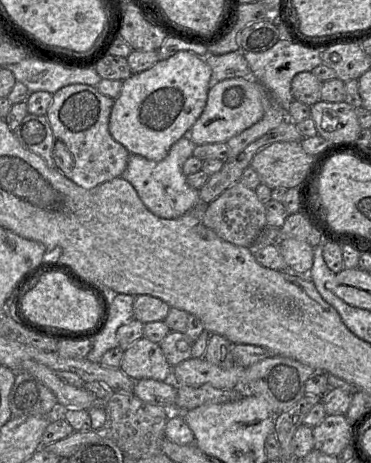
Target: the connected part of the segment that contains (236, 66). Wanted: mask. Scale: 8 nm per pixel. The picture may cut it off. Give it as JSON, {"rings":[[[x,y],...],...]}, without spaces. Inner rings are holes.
{"rings":[[[207,50],[205,61],[211,68],[212,82],[237,77],[251,77],[248,63],[240,50],[220,55],[209,54]]]}

